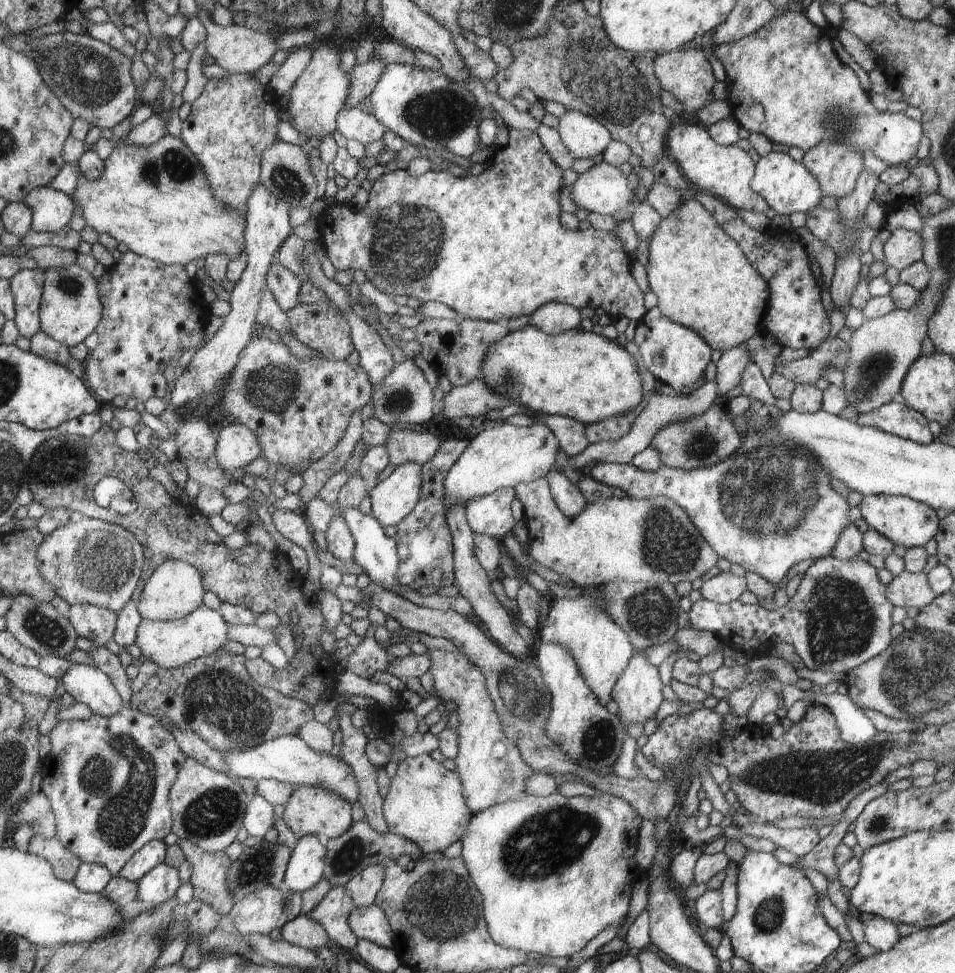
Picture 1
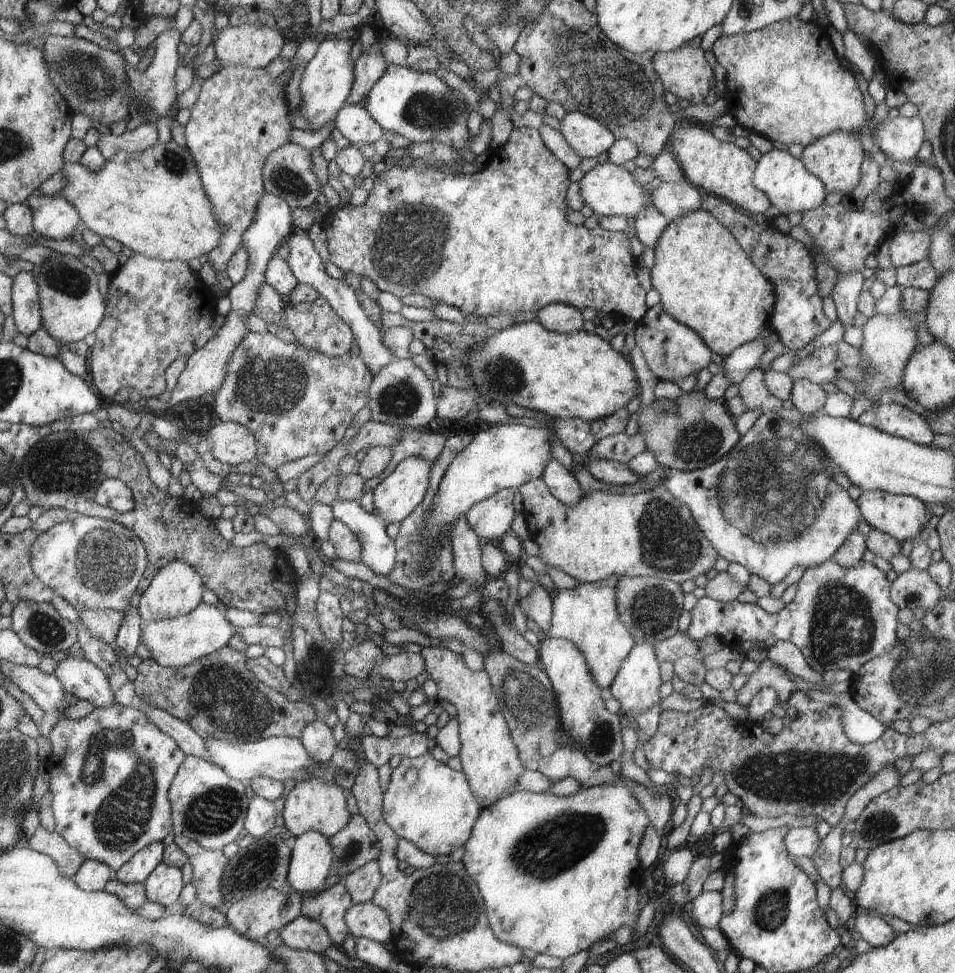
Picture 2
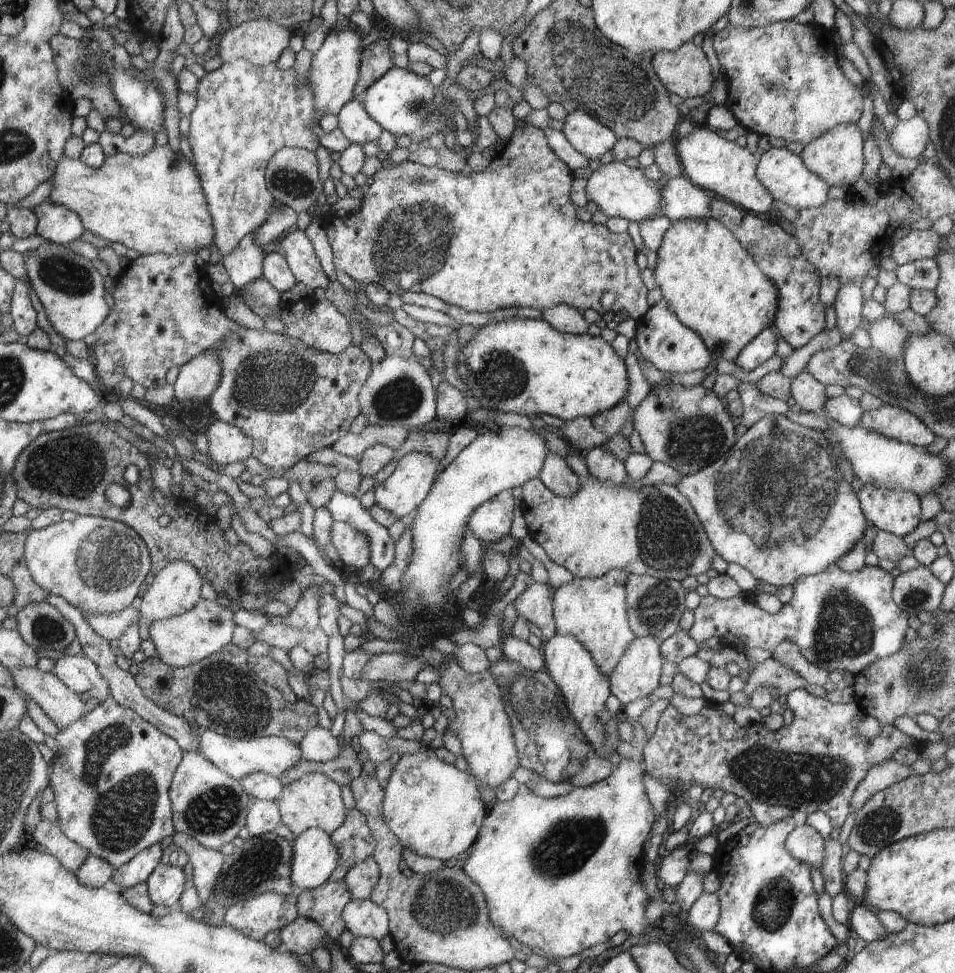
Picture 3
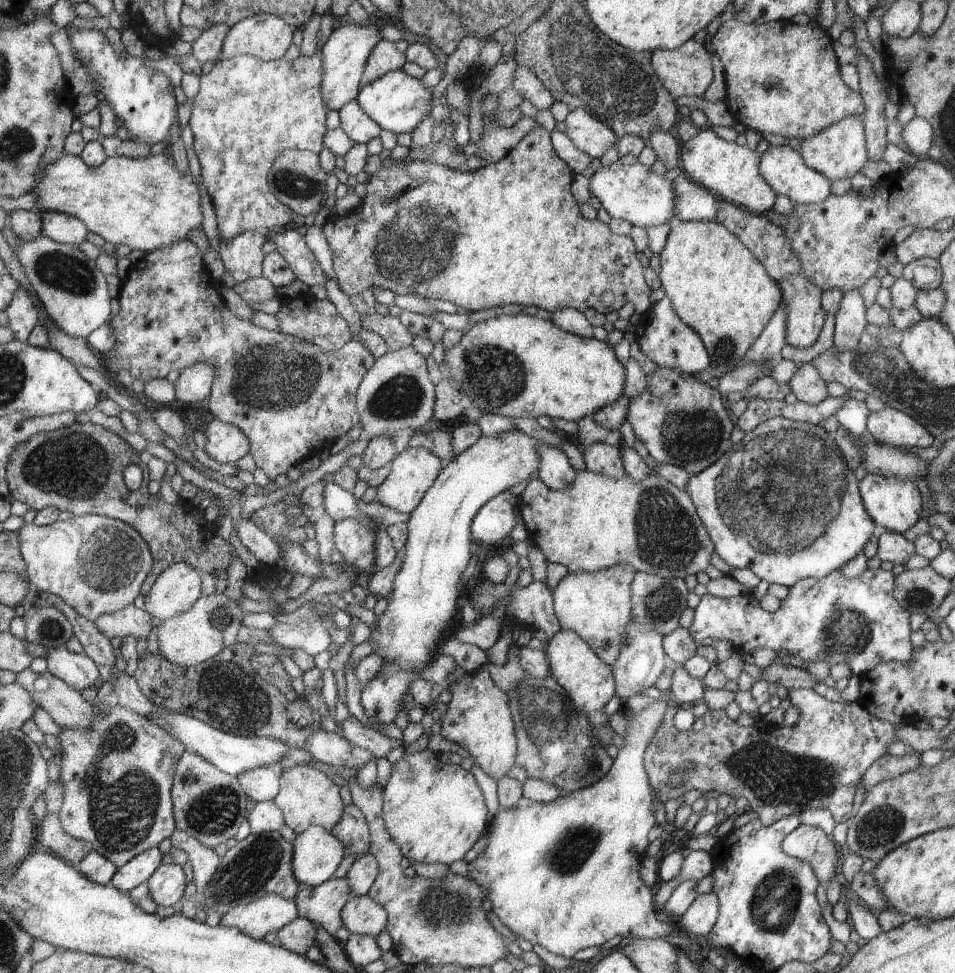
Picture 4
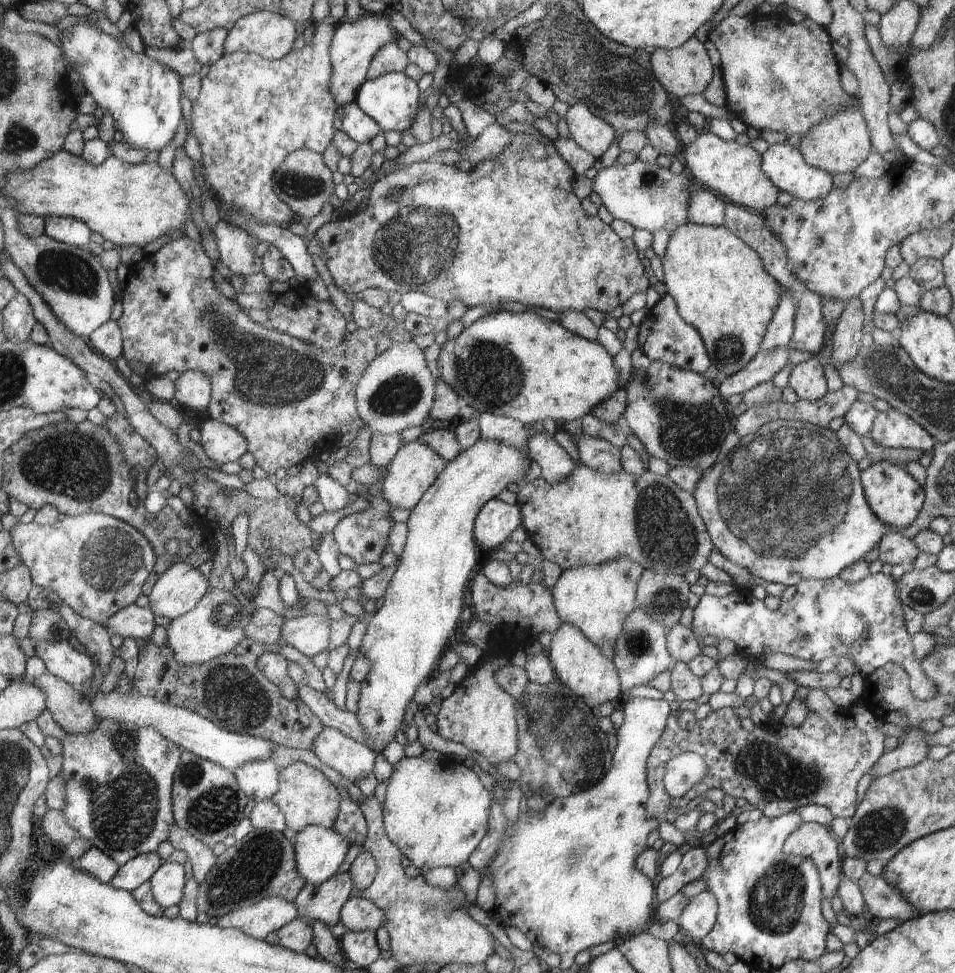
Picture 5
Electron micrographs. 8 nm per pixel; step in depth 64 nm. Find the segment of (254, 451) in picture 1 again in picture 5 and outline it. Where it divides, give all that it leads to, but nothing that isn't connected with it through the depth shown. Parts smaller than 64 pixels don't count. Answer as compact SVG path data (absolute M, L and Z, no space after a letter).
M208 419L200 427L202 450L214 463L226 464L246 454L246 437L218 419Z

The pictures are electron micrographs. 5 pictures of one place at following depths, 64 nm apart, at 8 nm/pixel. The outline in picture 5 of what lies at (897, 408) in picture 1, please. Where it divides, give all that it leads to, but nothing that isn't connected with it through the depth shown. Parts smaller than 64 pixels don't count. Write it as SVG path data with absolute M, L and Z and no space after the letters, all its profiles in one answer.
M896 409L878 411L868 436L876 444L891 449L932 451L937 439L909 415Z

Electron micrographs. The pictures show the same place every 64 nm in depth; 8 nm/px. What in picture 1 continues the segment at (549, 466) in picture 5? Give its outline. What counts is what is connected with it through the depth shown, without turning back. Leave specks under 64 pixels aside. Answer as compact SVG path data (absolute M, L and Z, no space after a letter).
M552 468L546 476L552 495L561 511L570 517L577 517L586 506L584 496L580 494L578 486L574 486L568 478L562 474L560 468Z

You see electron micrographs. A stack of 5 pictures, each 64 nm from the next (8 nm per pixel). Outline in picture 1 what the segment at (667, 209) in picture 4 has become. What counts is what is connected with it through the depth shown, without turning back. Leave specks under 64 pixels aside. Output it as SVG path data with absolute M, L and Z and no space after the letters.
M602 161L579 174L578 179L571 186L571 199L578 208L584 208L590 213L613 215L618 210L632 211L630 202L634 198L634 190L630 189L627 182L619 167Z

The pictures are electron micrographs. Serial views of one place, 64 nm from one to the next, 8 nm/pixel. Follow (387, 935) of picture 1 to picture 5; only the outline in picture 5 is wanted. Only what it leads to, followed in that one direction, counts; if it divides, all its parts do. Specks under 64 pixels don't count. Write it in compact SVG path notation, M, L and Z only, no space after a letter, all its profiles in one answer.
M351 896L340 911L340 923L354 932L378 930L386 922L387 914L372 900Z

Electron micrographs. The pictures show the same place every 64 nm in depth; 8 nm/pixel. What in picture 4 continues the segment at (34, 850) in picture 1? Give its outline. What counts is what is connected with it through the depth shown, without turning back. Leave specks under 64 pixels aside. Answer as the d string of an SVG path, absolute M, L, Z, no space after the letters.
M58 813L47 815L40 822L38 830L42 830L42 834L35 835L35 838L40 838L37 840L37 847L52 849L56 856L74 868L93 850L91 844L79 841L65 831Z

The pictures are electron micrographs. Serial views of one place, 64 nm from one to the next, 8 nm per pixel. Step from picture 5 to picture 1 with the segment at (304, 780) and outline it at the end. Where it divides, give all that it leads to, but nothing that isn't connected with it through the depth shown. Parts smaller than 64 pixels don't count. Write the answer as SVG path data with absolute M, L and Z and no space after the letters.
M298 787L285 805L284 822L298 838L316 835L325 841L340 837L353 826L352 805L341 796L320 787Z

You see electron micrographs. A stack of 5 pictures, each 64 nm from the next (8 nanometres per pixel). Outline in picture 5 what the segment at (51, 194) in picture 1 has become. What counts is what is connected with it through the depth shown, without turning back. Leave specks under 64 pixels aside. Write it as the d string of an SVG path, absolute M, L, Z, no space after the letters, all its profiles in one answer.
M46 217L45 235L55 241L74 245L75 247L86 247L91 241L92 231L87 223L80 219L70 217Z

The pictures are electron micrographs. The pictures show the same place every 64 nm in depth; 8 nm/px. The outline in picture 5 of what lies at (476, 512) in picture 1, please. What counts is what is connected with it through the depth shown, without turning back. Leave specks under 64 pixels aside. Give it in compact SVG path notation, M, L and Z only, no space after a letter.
M494 497L477 514L477 524L474 525L474 538L487 552L500 548L508 540L508 536L520 526L522 516L517 504L506 504L500 498Z

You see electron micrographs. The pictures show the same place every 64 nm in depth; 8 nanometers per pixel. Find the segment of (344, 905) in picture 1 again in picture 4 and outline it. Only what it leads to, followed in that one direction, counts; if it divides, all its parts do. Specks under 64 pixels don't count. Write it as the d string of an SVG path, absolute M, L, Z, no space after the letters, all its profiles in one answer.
M330 877L315 887L301 886L295 900L300 915L335 937L343 925L341 910L351 897L352 892L346 877Z

